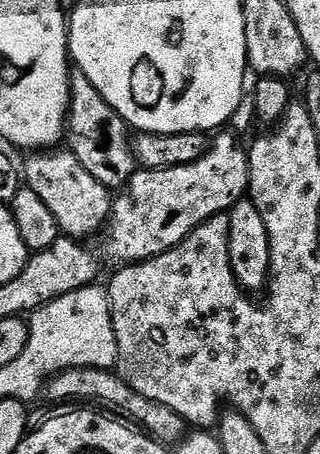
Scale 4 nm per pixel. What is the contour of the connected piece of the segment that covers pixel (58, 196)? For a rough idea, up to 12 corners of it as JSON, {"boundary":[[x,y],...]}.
{"boundary":[[42,150],[24,184],[63,237],[97,237],[110,218],[106,188],[68,150]]}

